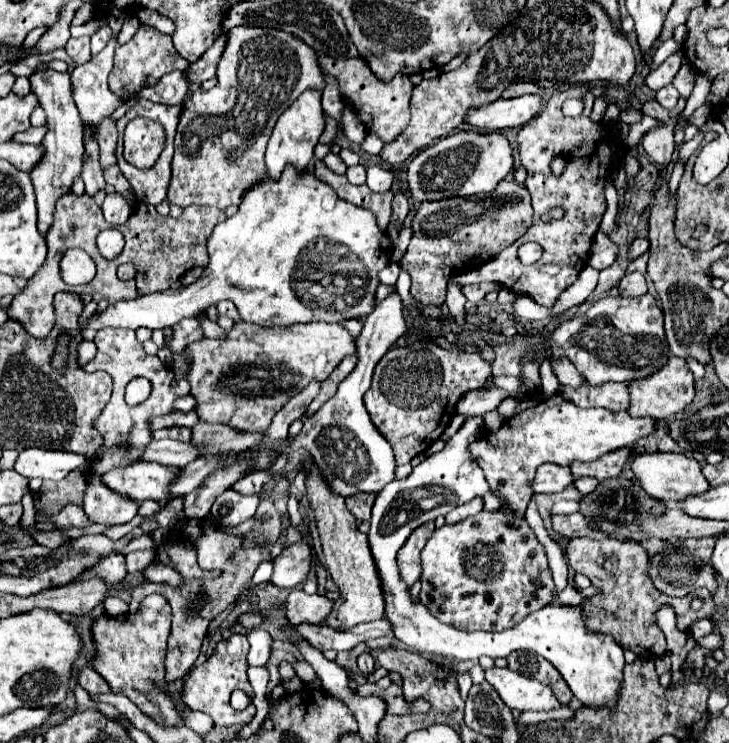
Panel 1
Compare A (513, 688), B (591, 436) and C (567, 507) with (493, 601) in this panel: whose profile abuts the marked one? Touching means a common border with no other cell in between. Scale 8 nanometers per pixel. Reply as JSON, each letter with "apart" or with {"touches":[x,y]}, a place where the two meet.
{"A":"apart","B":{"touches":[511,514]},"C":"apart"}

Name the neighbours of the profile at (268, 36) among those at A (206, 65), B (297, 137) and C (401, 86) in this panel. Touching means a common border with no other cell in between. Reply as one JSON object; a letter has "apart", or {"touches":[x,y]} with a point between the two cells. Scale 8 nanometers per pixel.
{"A":{"touches":[222,54]},"B":{"touches":[278,118]},"C":{"touches":[319,64]}}

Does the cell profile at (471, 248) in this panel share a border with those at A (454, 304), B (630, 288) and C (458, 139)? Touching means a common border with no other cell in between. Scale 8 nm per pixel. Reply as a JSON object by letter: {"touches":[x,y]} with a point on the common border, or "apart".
{"A":{"touches":[445,291]},"B":"apart","C":{"touches":[467,195]}}

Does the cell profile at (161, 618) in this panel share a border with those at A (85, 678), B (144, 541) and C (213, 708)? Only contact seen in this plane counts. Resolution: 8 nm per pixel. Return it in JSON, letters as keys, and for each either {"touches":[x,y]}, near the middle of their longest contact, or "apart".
{"A":{"touches":[102,677]},"B":"apart","C":{"touches":[181,692]}}

